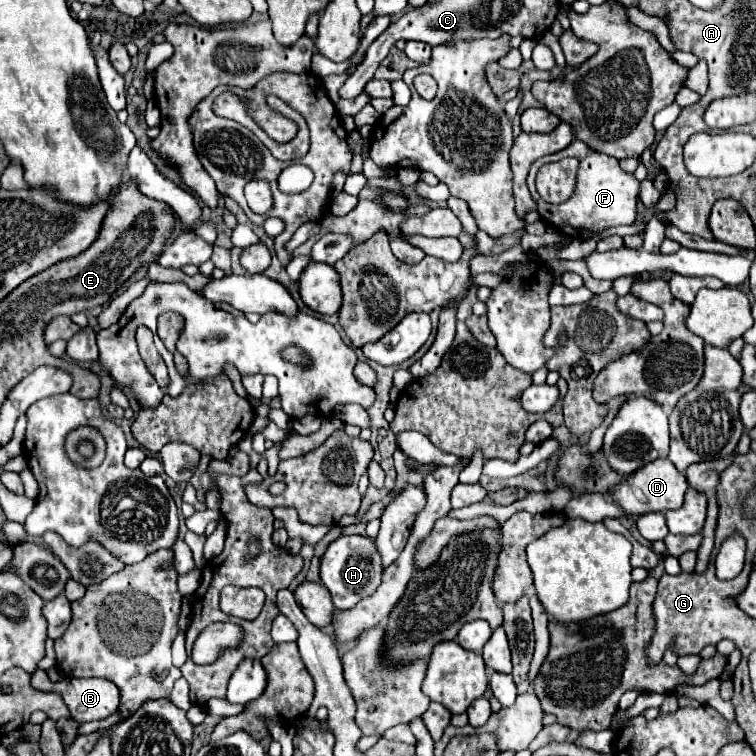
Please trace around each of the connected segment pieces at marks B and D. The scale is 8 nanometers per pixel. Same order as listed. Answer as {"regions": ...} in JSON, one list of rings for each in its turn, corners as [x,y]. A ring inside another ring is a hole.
{"regions":[[[[37,669],[31,685],[40,691],[60,692],[76,722],[108,718],[120,706],[120,690],[114,682],[102,678],[64,678],[54,684],[44,670]]],[[[654,460],[652,464],[640,468],[632,476],[628,476],[608,496],[616,504],[620,504],[630,516],[638,516],[638,514],[646,514],[646,512],[666,512],[666,510],[680,508],[686,490],[688,490],[686,476],[682,472],[678,472],[670,460]]]]}

